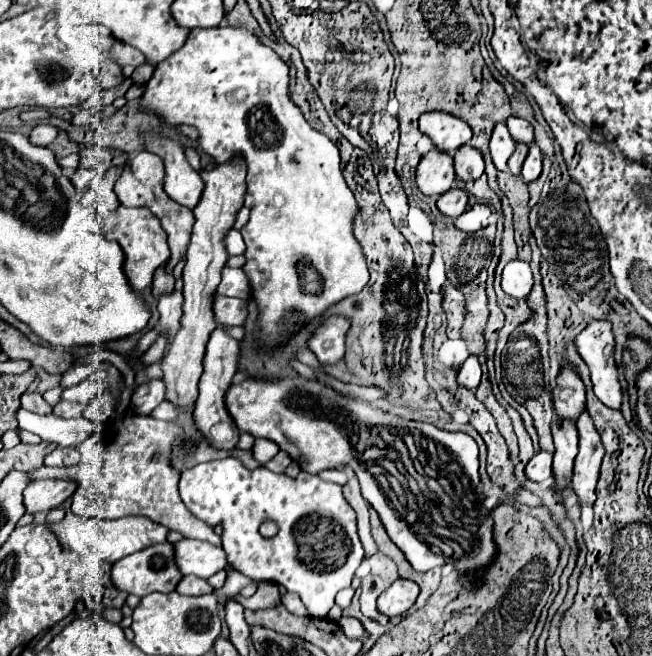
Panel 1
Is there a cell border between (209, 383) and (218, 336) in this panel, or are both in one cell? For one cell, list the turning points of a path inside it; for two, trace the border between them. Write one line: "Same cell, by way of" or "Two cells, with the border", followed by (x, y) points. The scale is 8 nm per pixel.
Same cell, by way of (211, 360)

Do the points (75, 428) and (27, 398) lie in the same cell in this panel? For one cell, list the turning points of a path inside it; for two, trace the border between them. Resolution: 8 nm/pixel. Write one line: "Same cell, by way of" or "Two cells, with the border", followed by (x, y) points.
Two cells, with the border (21, 408), (27, 409), (28, 411), (37, 414), (53, 413)

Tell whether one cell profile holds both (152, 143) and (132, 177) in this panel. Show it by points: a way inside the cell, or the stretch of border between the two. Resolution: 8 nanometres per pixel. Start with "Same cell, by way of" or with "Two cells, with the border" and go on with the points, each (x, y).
Two cells, with the border (145, 150), (159, 155), (164, 162), (164, 191), (177, 204), (193, 210)

